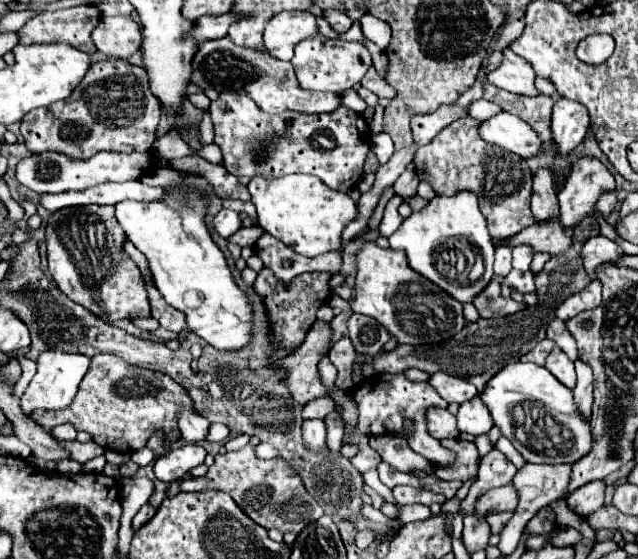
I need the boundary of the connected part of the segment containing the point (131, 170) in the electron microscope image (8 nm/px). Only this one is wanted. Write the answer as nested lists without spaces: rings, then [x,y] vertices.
[[[46,151],[46,153],[32,153],[22,159],[16,167],[16,179],[36,191],[36,193],[64,193],[64,191],[82,191],[104,181],[130,181],[140,179],[154,167],[154,153],[114,153],[114,151],[100,151],[90,159],[74,159],[62,153]]]

